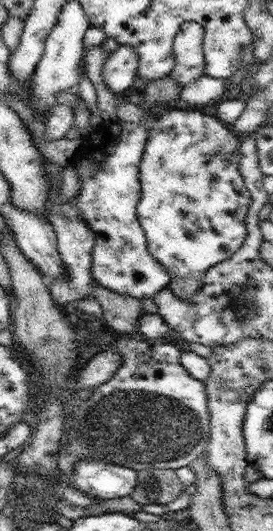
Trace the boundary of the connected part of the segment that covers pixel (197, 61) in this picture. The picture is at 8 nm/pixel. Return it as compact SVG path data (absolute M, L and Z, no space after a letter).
M189 20L181 24L181 30L177 32L172 45L175 67L169 73L179 86L183 87L205 74L203 42L201 23Z

